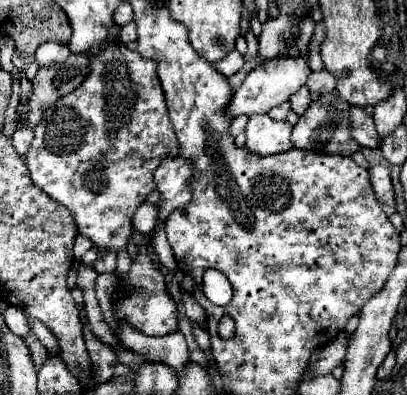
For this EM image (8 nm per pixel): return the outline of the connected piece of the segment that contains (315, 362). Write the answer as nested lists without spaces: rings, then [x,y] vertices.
[[[338,333],[330,345],[312,353],[312,359],[310,359],[306,371],[312,371],[312,375],[332,373],[334,367],[342,365],[344,355],[346,355],[346,345],[348,345],[348,337],[344,333]]]

